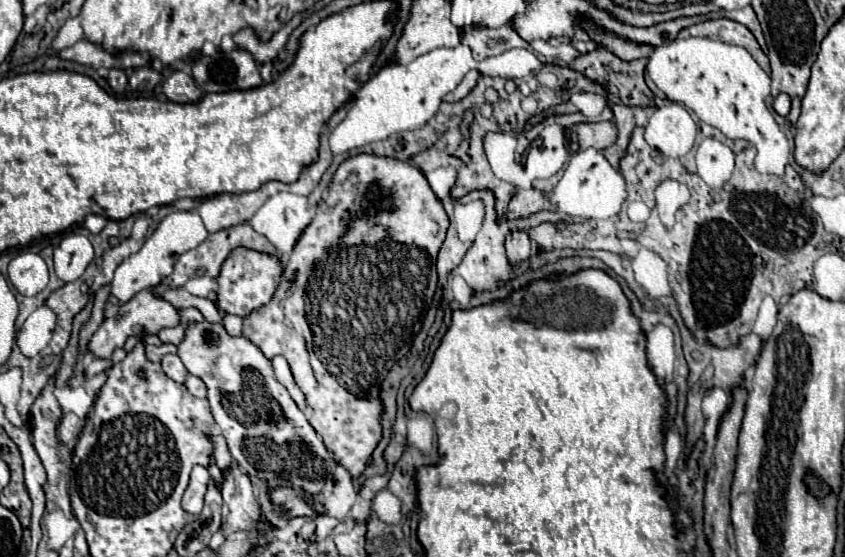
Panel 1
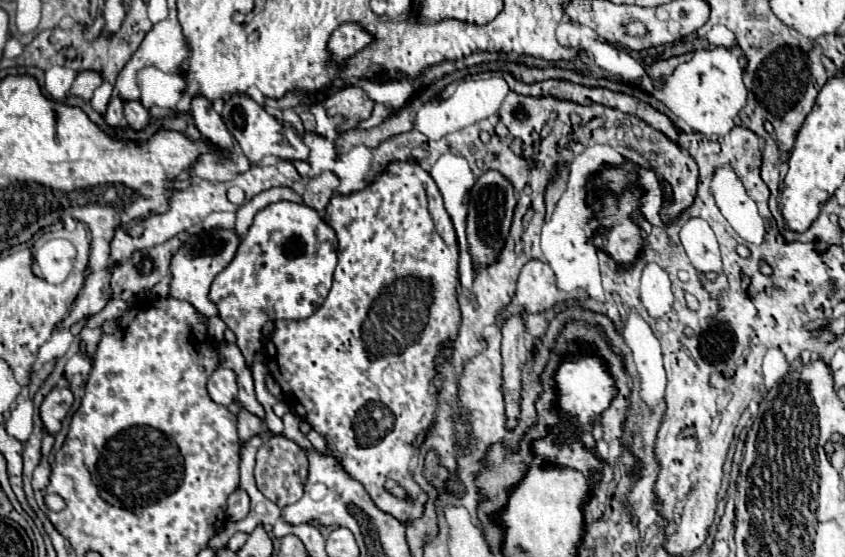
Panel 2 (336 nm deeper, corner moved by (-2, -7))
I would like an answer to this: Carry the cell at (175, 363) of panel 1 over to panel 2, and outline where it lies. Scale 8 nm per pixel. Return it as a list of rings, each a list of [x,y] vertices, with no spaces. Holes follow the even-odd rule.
[[[217,368],[207,384],[209,396],[217,402],[217,404],[231,404],[237,400],[237,382],[235,382],[235,374],[231,370],[225,368]]]

